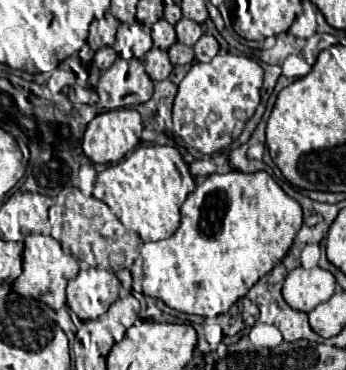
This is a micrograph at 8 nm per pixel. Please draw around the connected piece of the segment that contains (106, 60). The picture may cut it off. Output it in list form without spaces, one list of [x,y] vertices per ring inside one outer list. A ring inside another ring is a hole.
[[[105,46],[105,48],[97,50],[93,58],[93,64],[101,70],[107,70],[107,68],[113,64],[113,60],[115,60],[115,58],[117,58],[115,50]]]

